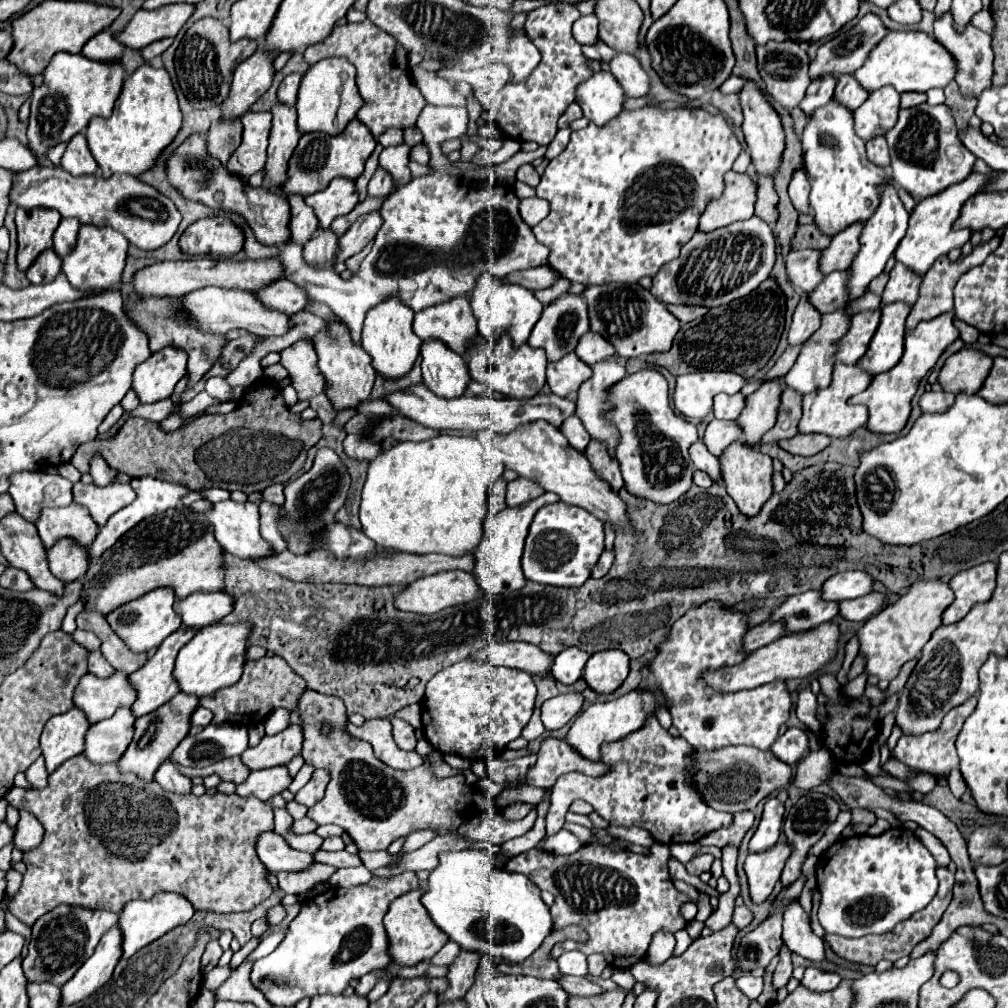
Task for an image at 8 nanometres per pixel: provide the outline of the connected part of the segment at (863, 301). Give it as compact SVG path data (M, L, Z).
M866 294L866 296L862 296L860 300L854 300L852 302L852 310L848 310L848 314L852 316L854 312L862 312L862 310L876 310L878 306L880 306L880 296L874 296L874 294Z

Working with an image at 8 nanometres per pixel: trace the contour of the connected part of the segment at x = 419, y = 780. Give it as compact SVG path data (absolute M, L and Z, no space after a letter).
M306 688L298 698L296 712L304 724L304 762L314 768L328 768L330 772L326 796L314 804L306 816L318 826L342 826L352 836L360 852L386 850L400 836L422 828L438 828L440 834L456 832L472 840L502 844L510 838L522 836L536 822L536 810L530 810L522 820L504 820L494 800L484 796L478 788L476 792L474 788L468 790L462 774L436 778L432 774L434 766L428 760L408 772L392 770L380 764L370 744L356 740L346 732L346 706L336 696L326 696Z

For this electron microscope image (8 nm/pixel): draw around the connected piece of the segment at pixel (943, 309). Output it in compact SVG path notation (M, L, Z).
M994 236L988 244L980 244L980 248L974 248L972 254L968 254L966 258L960 258L960 260L956 260L956 262L948 262L948 256L944 256L944 258L936 260L936 262L932 264L932 268L926 272L926 276L924 276L924 280L922 280L922 284L920 284L920 298L916 300L916 304L912 306L912 310L910 310L908 318L906 318L906 328L908 328L908 330L914 330L920 320L930 320L930 318L936 318L936 316L940 316L940 314L950 312L950 310L952 310L952 290L954 290L954 286L956 286L958 276L964 274L964 272L968 272L972 266L982 264L982 262L988 258L988 254L998 248L998 244L1000 244L1000 238Z

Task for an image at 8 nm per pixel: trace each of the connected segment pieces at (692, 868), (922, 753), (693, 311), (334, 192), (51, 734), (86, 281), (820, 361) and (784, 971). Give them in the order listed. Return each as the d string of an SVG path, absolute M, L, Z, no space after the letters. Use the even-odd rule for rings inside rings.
M700 854L700 856L692 858L692 860L690 860L688 864L686 864L686 870L688 870L688 874L694 874L694 876L700 876L702 872L710 870L712 862L714 862L714 856L712 856L712 854Z
M970 696L964 704L952 708L938 730L934 732L926 732L926 734L918 734L918 736L900 736L898 744L894 746L892 750L892 756L898 758L900 762L904 762L906 766L914 768L914 770L922 770L922 772L928 772L928 774L938 774L938 776L948 776L952 768L958 766L958 754L956 754L956 748L954 748L954 740L964 724L964 720L972 714L972 710L976 708L976 696Z
M666 304L666 308L668 308L682 324L706 316L706 312L709 310L708 308L704 308L704 306L684 306L684 304Z
M334 178L328 188L306 196L304 202L314 210L320 228L326 230L334 218L348 214L358 204L358 194L352 180Z
M78 708L64 714L52 716L40 736L40 750L46 760L46 770L52 774L62 762L76 756L84 748L84 734L88 730L88 720Z
M84 224L78 232L76 248L64 258L62 272L80 290L114 288L120 282L120 276L122 276L122 270L126 264L126 250L128 250L128 240L124 234L116 232L110 226L100 228L94 224Z
M846 306L840 308L840 310L836 310L836 312L832 312L832 314L824 314L824 316L822 316L822 326L820 326L820 330L814 332L814 336L802 346L802 352L800 352L796 364L794 364L792 370L784 376L786 386L792 388L792 390L796 390L796 392L800 392L800 394L804 394L804 396L806 396L806 394L812 394L812 392L816 392L816 390L828 388L828 384L830 384L830 380L832 380L832 368L834 368L834 362L832 362L832 356L834 356L834 352L836 352L836 346L834 346L834 344L838 342L840 336L846 334L848 326L850 326L850 318L848 318L848 314L846 314Z
M782 944L778 958L780 958L780 962L778 962L776 972L774 972L774 978L772 978L774 988L786 986L786 982L788 982L790 976L792 976L792 952L786 948L786 944Z

